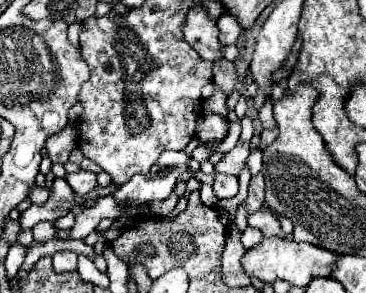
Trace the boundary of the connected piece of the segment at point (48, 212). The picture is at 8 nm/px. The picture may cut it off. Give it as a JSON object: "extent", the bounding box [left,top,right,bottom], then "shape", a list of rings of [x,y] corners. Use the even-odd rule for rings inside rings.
{"extent":[19,178,75,232],"shape":[[[55,178],[55,190],[53,190],[51,198],[45,204],[31,204],[29,210],[21,212],[19,232],[33,230],[35,224],[39,224],[43,220],[53,222],[53,220],[65,216],[73,206],[75,206],[75,202],[73,202],[71,186],[67,184],[65,178]]]}

